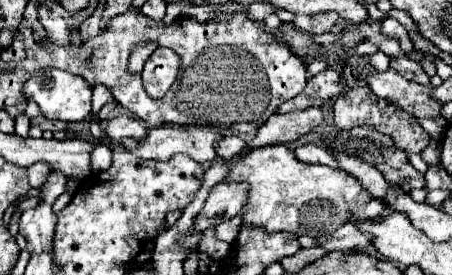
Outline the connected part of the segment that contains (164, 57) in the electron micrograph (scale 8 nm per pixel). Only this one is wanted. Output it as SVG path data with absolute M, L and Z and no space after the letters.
M158 47L144 65L142 85L146 93L154 99L166 95L170 85L176 81L180 59L176 53L166 47Z

